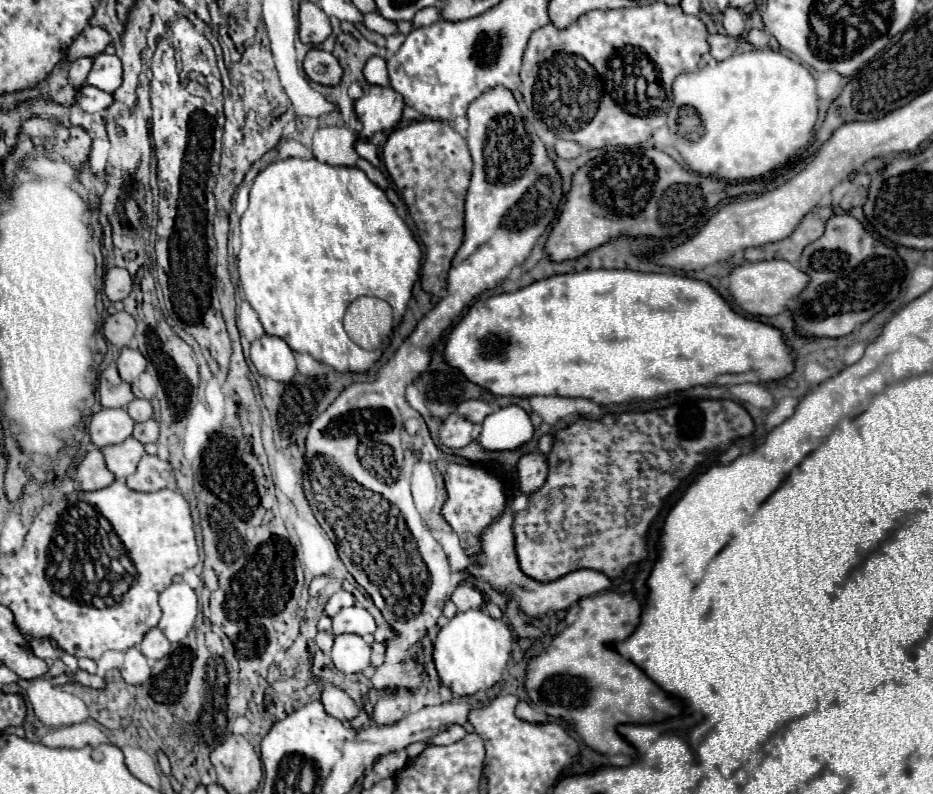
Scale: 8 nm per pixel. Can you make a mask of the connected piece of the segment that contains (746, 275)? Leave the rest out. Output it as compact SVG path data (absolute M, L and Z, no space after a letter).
M780 258L762 260L762 262L748 262L744 266L734 268L734 272L730 274L730 292L734 296L737 309L753 317L768 318L784 312L788 308L788 302L792 302L806 286L808 286L808 276L804 276L804 272L800 272L798 266L790 264L788 260L780 260Z

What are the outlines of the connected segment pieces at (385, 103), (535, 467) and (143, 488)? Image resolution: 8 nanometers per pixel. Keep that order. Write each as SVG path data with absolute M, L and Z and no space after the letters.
M370 86L368 94L356 100L354 110L358 114L358 120L362 122L362 138L372 138L372 134L392 130L404 112L406 104L404 98L392 90L390 86L380 88L380 86Z
M526 454L518 462L518 484L524 496L538 492L546 480L548 464L542 454Z
M146 454L140 460L136 472L126 478L126 484L128 488L138 492L156 492L168 486L170 474L172 474L172 468L168 462L162 462L158 456Z

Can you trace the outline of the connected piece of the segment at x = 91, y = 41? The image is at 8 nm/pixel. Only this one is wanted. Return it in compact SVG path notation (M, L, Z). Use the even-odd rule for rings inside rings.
M88 26L84 32L80 32L80 36L76 36L76 40L72 40L72 44L68 44L68 48L64 48L64 60L70 64L78 58L92 58L104 52L108 44L110 36L106 30L98 26Z

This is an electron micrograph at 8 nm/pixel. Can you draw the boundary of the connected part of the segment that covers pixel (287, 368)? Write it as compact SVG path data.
M264 336L252 342L250 360L260 376L272 378L276 382L288 382L296 374L294 352L282 338Z

